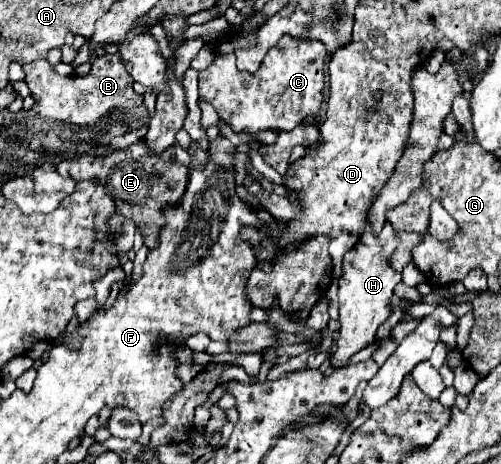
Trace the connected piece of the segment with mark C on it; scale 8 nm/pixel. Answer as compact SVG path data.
M256 29L252 31L234 31L232 35L224 35L218 39L214 47L214 61L208 69L200 71L198 81L200 81L200 97L206 99L218 113L220 121L228 123L232 131L242 131L256 135L258 131L272 129L272 131L292 131L296 125L300 125L306 117L312 117L320 111L320 105L324 101L324 89L326 89L326 67L328 67L328 51L322 41L308 41L300 39L296 41L294 37L282 37L264 57L260 69L256 73L248 71L238 71L234 63L234 53L236 49L244 47L254 47L256 43Z

